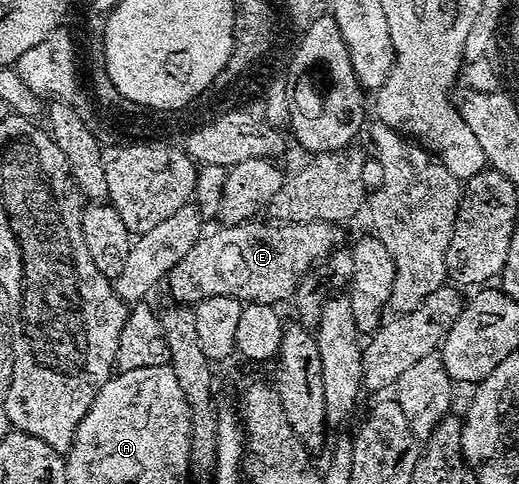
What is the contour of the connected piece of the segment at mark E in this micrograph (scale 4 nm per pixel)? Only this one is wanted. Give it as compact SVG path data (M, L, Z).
M263 219L244 221L242 225L219 227L216 233L209 232L199 238L191 250L165 278L165 287L171 292L172 302L194 307L210 297L232 297L253 305L278 306L279 301L294 298L299 281L316 265L336 252L339 241L338 224L329 221L310 221L304 225L268 223Z

